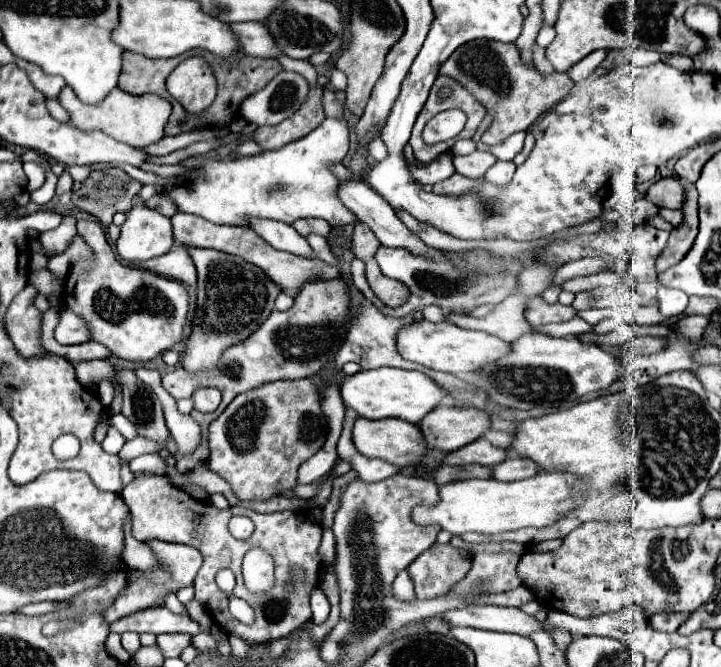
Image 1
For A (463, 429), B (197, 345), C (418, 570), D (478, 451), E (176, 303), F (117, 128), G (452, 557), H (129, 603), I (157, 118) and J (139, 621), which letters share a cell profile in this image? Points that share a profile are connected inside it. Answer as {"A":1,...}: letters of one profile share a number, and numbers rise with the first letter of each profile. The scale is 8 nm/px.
{"A":1,"B":2,"C":3,"D":4,"E":5,"F":6,"G":3,"H":7,"I":6,"J":8}

